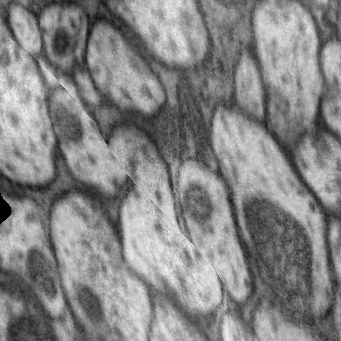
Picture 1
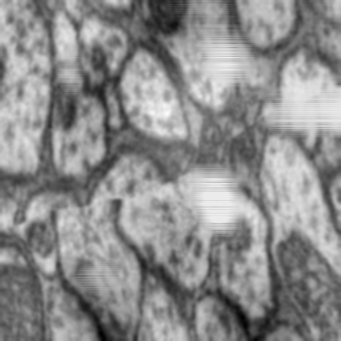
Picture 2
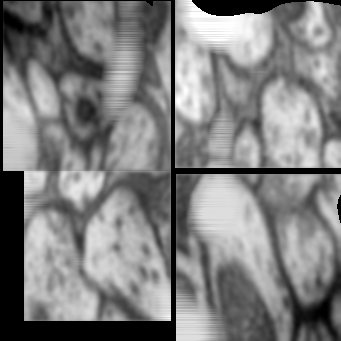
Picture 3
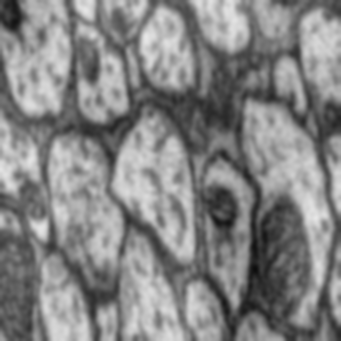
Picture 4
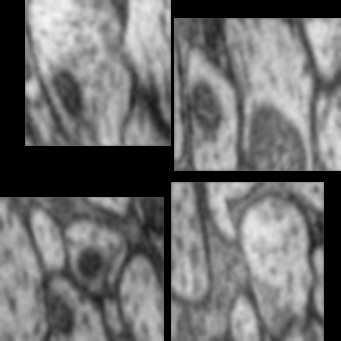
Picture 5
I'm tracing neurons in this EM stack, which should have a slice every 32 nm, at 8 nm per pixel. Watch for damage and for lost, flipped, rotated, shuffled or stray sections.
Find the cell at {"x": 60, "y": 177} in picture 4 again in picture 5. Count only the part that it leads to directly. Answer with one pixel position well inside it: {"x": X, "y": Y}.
{"x": 91, "y": 97}

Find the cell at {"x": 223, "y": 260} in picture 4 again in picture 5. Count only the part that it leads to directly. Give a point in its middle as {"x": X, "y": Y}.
{"x": 214, "y": 104}

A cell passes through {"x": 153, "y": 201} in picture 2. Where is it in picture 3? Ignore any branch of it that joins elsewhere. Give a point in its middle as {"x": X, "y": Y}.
{"x": 119, "y": 253}

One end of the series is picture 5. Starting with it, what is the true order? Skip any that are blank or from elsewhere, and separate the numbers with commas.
5, 1, 3, 2, 4

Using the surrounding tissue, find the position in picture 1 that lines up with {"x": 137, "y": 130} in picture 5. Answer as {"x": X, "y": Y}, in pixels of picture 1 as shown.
{"x": 163, "y": 328}

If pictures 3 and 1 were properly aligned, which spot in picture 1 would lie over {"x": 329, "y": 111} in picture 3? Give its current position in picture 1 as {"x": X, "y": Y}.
{"x": 323, "y": 14}

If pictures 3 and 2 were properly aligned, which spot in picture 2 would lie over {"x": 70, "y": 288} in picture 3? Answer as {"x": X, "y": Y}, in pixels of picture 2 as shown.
{"x": 107, "y": 249}

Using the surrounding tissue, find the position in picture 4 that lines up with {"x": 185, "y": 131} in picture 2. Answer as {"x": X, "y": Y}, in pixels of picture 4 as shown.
{"x": 196, "y": 84}

